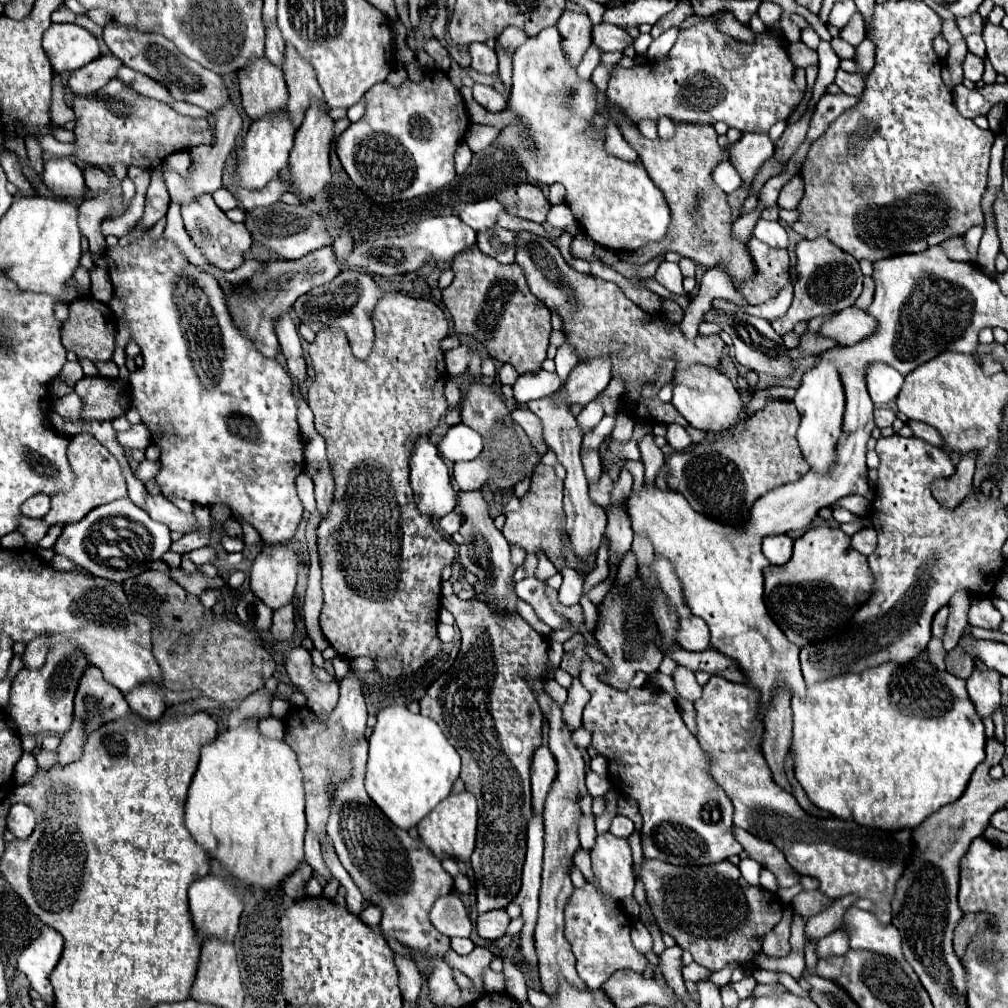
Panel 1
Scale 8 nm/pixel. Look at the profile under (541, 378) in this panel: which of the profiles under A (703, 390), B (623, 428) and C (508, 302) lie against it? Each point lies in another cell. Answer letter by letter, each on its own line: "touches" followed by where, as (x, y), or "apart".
A: apart
B: apart
C: touches (529, 372)

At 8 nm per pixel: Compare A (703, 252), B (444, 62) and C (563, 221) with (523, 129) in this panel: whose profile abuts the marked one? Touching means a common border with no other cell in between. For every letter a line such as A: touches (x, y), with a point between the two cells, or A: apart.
A: touches (667, 204)
B: apart
C: touches (571, 211)

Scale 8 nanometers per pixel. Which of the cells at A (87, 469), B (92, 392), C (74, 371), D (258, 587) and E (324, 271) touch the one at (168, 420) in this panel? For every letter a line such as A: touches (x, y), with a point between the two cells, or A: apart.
A: apart
B: touches (130, 391)
C: apart
D: touches (275, 543)
E: touches (242, 334)

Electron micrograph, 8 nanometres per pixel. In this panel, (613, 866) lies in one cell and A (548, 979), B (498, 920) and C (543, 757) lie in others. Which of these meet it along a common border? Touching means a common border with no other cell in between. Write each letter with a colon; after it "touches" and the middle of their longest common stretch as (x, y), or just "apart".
A: touches (570, 944)
B: apart
C: apart

